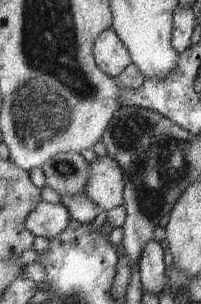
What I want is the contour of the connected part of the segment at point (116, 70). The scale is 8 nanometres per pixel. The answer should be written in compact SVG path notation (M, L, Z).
M112 28L105 29L95 39L93 59L101 71L116 80L125 71L125 67L132 65L127 49Z

